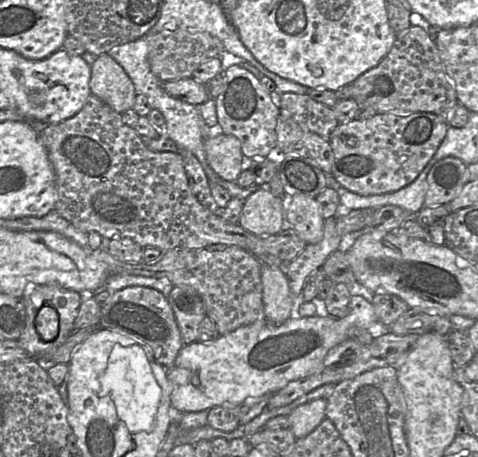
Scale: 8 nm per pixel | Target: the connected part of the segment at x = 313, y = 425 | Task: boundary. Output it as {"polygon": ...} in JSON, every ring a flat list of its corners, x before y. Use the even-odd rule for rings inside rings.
{"polygon":[[324,398,314,399,291,411,288,415,290,427,296,439,303,438,315,430,326,418,327,401]]}

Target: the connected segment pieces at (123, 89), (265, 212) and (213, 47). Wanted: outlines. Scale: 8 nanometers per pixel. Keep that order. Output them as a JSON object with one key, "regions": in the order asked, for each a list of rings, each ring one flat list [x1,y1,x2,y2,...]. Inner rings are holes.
{"regions":[[[109,53,97,57,91,66,91,94,122,114,133,108,137,91,131,78]],[[259,188,245,200,239,224,256,236,278,234,283,230,284,225,287,224,283,201,274,196,268,188]],[[164,30,150,37,148,60,154,75,163,83,193,77,194,71,211,58,221,58,225,51,223,43,208,32,191,33,187,30]]]}

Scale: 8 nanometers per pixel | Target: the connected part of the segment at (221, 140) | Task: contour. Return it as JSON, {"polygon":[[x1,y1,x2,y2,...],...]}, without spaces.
{"polygon":[[219,133,205,141,207,162,223,180,236,182,245,169,247,158,243,155,239,139,233,135]]}

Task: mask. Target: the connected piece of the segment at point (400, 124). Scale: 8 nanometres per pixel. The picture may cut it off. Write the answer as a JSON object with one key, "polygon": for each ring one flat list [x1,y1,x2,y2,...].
{"polygon":[[386,112,339,124,329,142,334,154,333,177,360,195,395,192,412,183,444,140,448,123,429,112]]}

